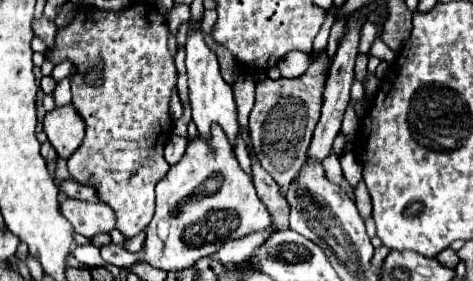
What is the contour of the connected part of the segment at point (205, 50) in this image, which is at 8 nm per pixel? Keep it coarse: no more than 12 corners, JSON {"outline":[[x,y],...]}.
{"outline":[[200,23],[186,37],[192,119],[210,141],[218,123],[234,143],[240,127],[232,87]]}

